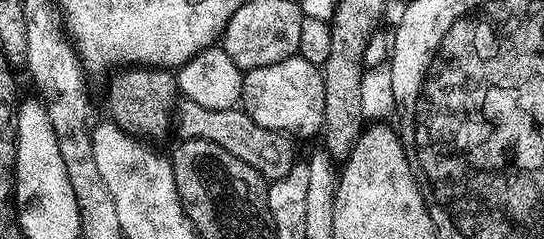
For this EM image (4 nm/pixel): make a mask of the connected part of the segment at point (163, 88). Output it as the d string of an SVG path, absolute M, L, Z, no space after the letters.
M143 65L135 69L120 69L108 83L108 111L111 122L128 134L144 141L153 141L163 133L168 121L168 109L177 102L178 90L174 75L168 69L153 69Z

